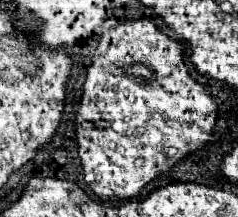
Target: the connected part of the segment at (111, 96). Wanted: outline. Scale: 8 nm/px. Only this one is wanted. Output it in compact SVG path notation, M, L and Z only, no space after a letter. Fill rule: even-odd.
M138 19L138 21L120 23L118 27L110 29L108 33L104 33L100 43L98 43L98 47L96 47L92 63L90 63L90 67L86 71L86 81L82 85L82 99L80 99L80 107L78 107L76 121L74 121L74 125L76 125L76 141L78 141L78 149L80 149L80 161L82 161L82 171L84 171L84 179L88 183L88 187L96 193L100 201L106 201L110 197L118 197L118 199L136 197L138 191L148 181L152 181L154 177L170 171L176 161L180 161L188 153L196 151L198 147L202 147L210 139L212 129L214 129L214 121L216 121L216 111L218 111L218 105L212 101L212 97L204 91L202 85L198 85L188 75L188 69L186 69L186 65L182 61L182 47L180 47L180 43L176 39L160 33L150 19ZM136 159L142 159L142 163L136 165Z

